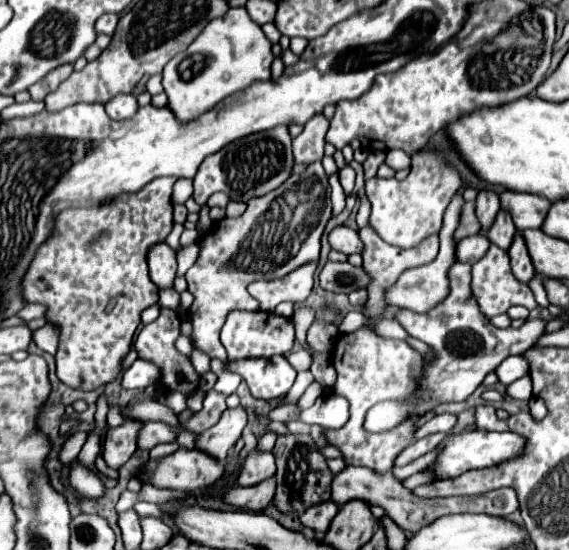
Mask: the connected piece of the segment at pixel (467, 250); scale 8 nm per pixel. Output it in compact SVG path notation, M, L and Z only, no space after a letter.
M478 233L474 237L466 237L466 239L458 241L458 245L456 245L456 257L458 257L458 261L472 265L472 263L476 263L478 259L482 259L486 255L488 247L490 247L488 237Z

